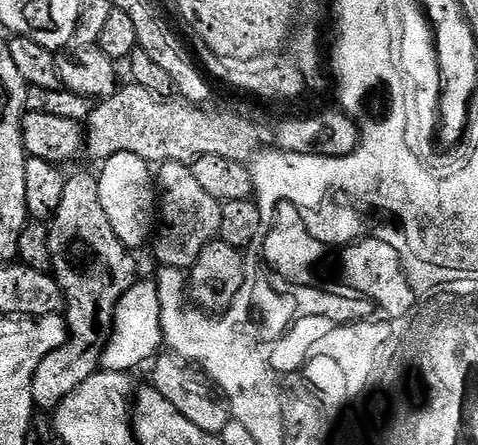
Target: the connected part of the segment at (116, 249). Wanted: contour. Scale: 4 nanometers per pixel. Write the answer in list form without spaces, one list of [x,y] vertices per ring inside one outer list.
[[[92,171],[78,172],[67,175],[64,186],[64,198],[60,202],[60,210],[56,210],[53,220],[48,224],[48,250],[50,251],[50,268],[55,280],[58,281],[60,290],[66,295],[66,311],[64,319],[68,335],[64,346],[52,350],[36,366],[36,374],[32,378],[32,398],[35,409],[57,409],[58,405],[68,398],[81,384],[88,382],[94,372],[99,371],[102,355],[106,343],[110,341],[110,334],[114,330],[114,315],[120,298],[139,279],[138,264],[134,261],[135,253],[116,238],[116,230],[112,230],[112,222],[108,222],[108,214],[104,214],[104,206],[100,206],[100,186],[98,177]]]

